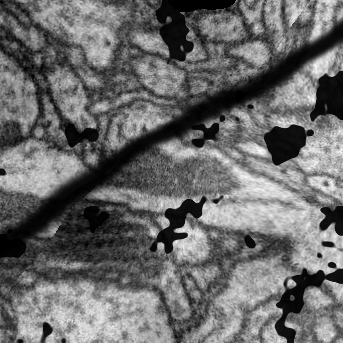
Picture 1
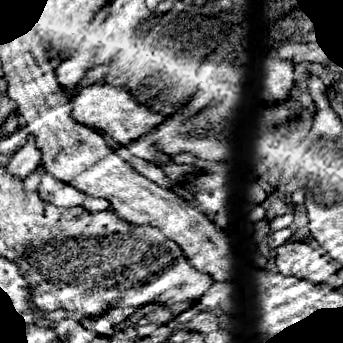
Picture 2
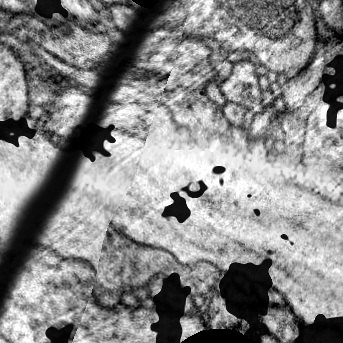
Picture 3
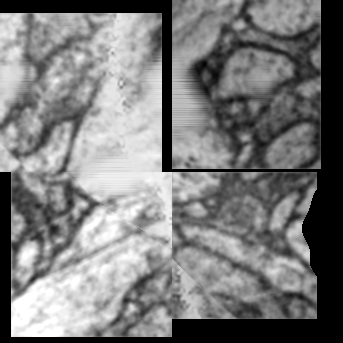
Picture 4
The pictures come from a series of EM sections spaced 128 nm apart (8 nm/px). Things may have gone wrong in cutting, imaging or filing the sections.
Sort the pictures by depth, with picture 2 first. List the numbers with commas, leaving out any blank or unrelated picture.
2, 1, 4, 3

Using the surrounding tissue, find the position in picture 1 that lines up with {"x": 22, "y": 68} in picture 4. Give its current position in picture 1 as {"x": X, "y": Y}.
{"x": 94, "y": 277}

